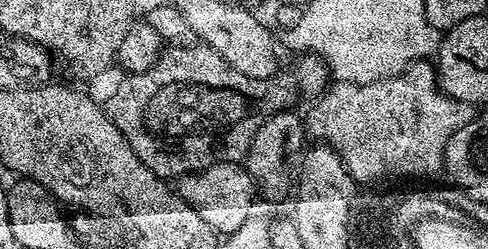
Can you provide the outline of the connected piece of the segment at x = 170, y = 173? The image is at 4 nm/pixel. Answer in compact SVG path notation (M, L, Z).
M191 44L170 48L159 56L152 68L123 77L123 82L111 92L110 99L104 102L104 109L124 140L128 140L132 152L136 152L138 159L157 178L177 180L183 174L207 170L217 162L241 163L264 120L273 114L289 111L298 93L313 96L325 94L332 82L325 60L309 52L299 58L302 59L291 68L290 74L279 72L272 78L256 80L236 72L236 68L229 66L210 46Z

